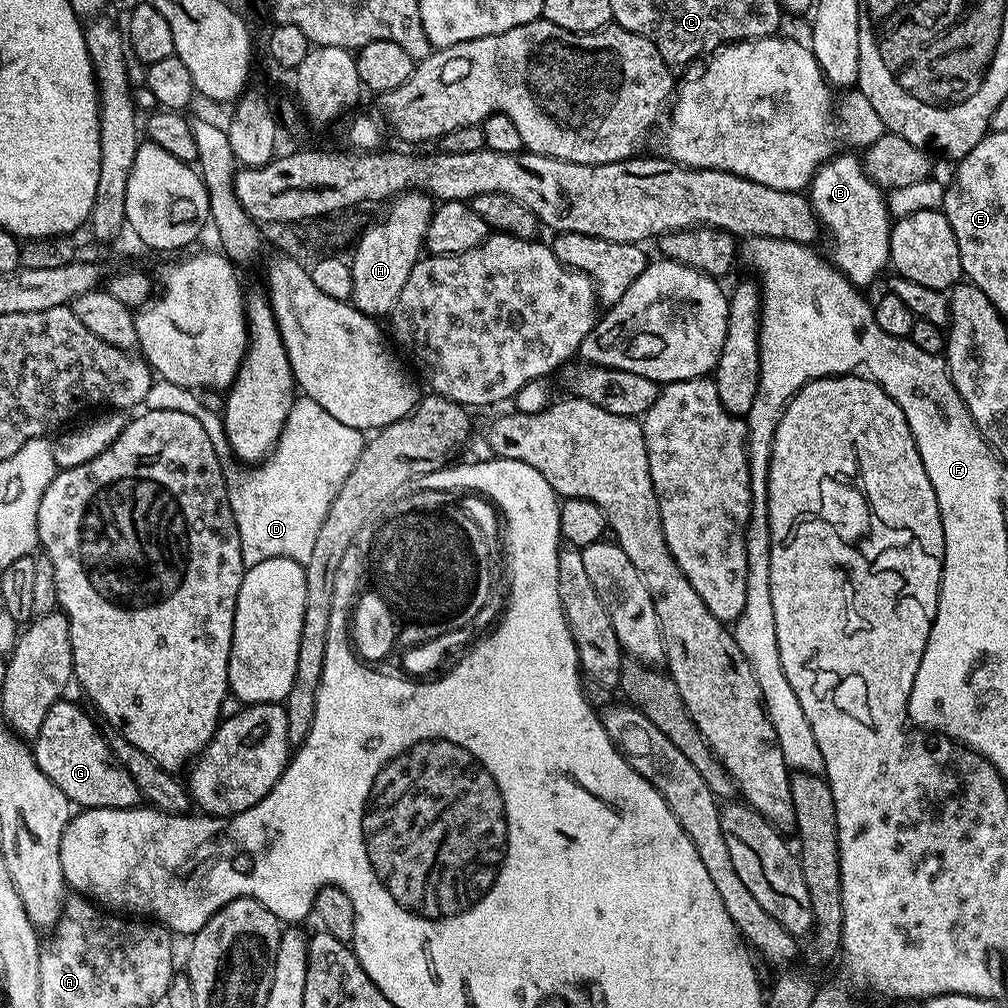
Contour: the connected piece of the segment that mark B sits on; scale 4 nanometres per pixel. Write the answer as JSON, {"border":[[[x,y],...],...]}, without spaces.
{"border":[[[833,155],[831,159],[820,165],[812,177],[810,185],[810,203],[812,211],[816,213],[817,220],[832,235],[831,263],[844,275],[857,289],[864,290],[867,284],[872,284],[880,276],[880,271],[889,267],[890,261],[890,234],[893,221],[890,219],[888,202],[885,193],[873,180],[864,173],[861,157]]]}

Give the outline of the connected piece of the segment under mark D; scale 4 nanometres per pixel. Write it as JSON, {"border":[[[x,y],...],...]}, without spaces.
{"border":[[[300,394],[293,399],[290,414],[286,414],[284,429],[271,454],[255,466],[245,467],[245,472],[229,471],[226,476],[228,501],[238,526],[242,562],[245,566],[266,562],[266,558],[290,558],[302,565],[310,562],[314,538],[318,538],[322,518],[326,518],[326,510],[330,510],[334,494],[338,494],[342,482],[346,482],[346,474],[354,470],[354,462],[358,462],[358,454],[362,454],[365,443],[363,431],[338,422],[337,418],[328,414],[310,397]]]}

